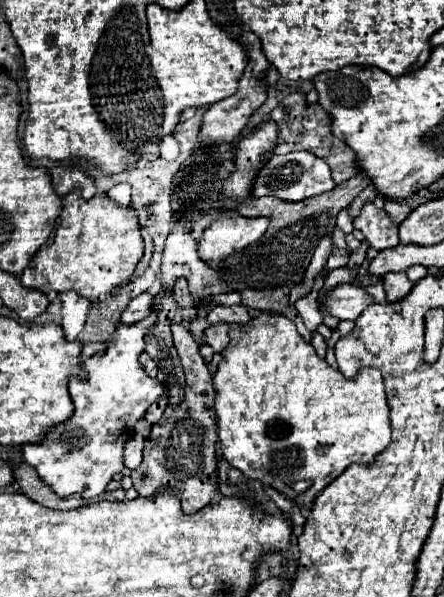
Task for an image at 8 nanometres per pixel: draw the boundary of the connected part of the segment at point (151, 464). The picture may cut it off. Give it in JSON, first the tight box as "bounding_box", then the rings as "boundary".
{"bounding_box":[132,323,216,515],"boundary":[[[170,323],[174,347],[180,355],[180,363],[186,375],[186,393],[178,409],[166,409],[162,419],[152,425],[150,437],[144,443],[144,461],[132,471],[134,489],[140,497],[150,497],[160,487],[176,489],[182,501],[182,511],[192,515],[206,507],[216,495],[216,411],[214,411],[214,385],[212,375],[198,351],[190,333],[176,323]]]}

